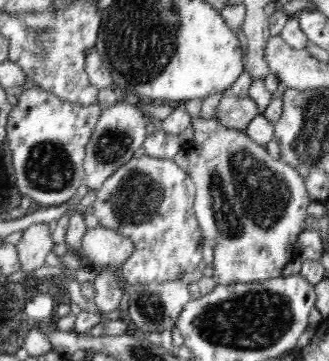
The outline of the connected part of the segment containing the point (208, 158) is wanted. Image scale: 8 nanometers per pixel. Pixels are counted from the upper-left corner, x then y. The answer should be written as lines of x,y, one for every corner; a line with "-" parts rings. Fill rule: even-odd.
197,116
192,118
191,122
193,139
190,141
192,149
188,149
187,153
189,161
187,172
193,179
196,189
194,205
195,217
198,219
200,230
202,230
207,243
214,248
213,278
216,280
216,283
227,286
234,283
250,283
282,276
282,272
288,263
298,255
298,237
308,229
307,218
309,217
309,214
307,210
311,205
312,200
311,197
308,196
304,178
293,167
290,167
286,162
282,161
281,158
272,158
268,152
266,152
266,147
256,143
253,139
250,139
244,131
228,129
227,127
220,125
220,122
215,116
211,119
204,119

